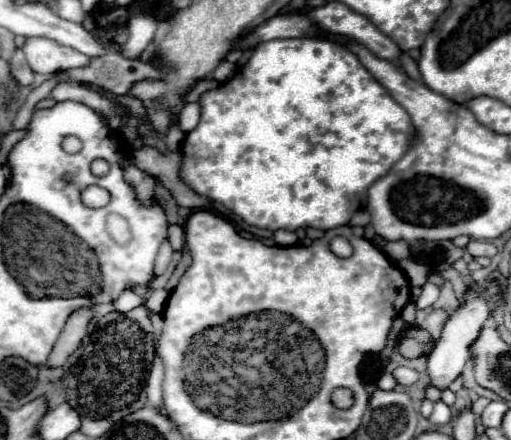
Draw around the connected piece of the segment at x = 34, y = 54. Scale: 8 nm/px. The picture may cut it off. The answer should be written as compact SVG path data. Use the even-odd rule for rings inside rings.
M26 39L22 43L26 61L34 73L58 73L74 67L82 67L90 61L88 55L74 51L72 47L62 47L52 39Z

